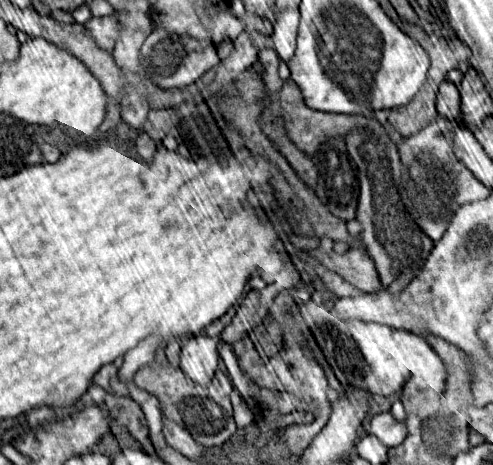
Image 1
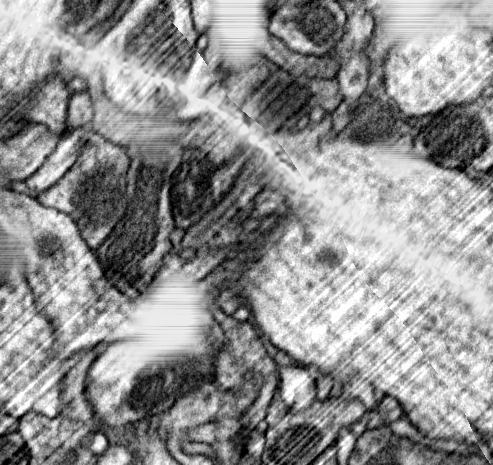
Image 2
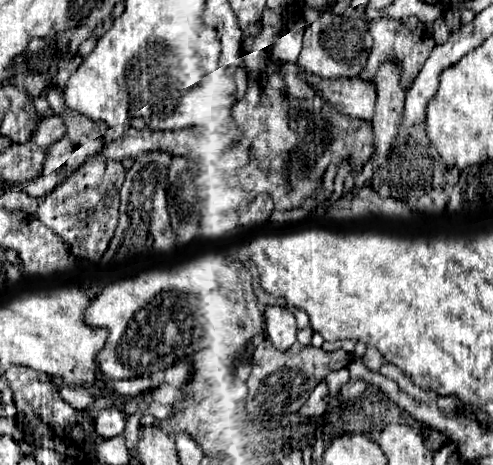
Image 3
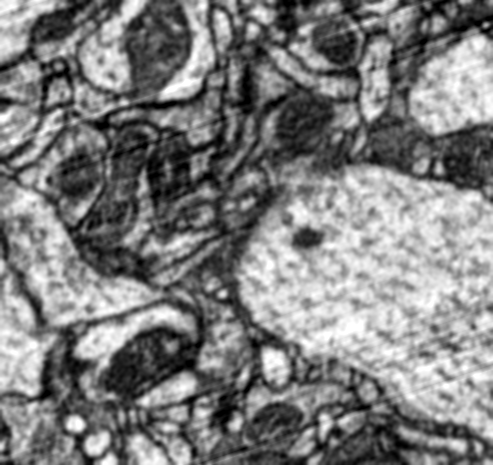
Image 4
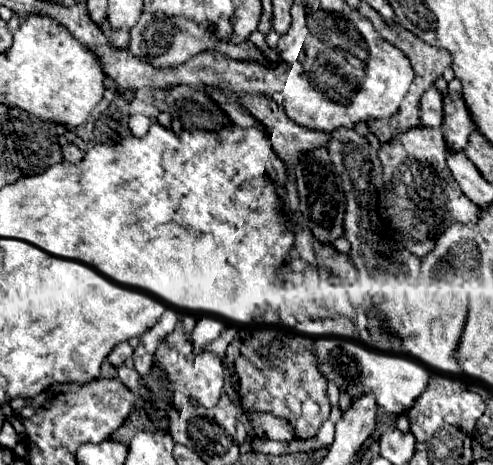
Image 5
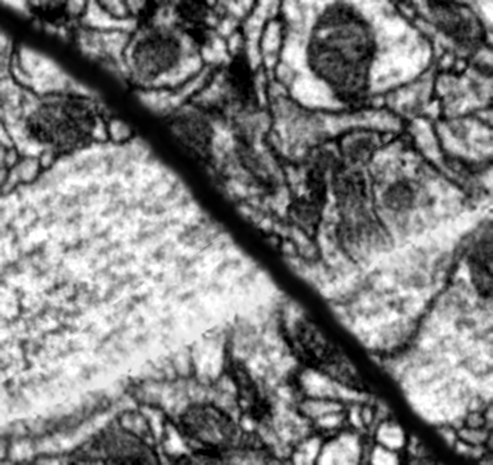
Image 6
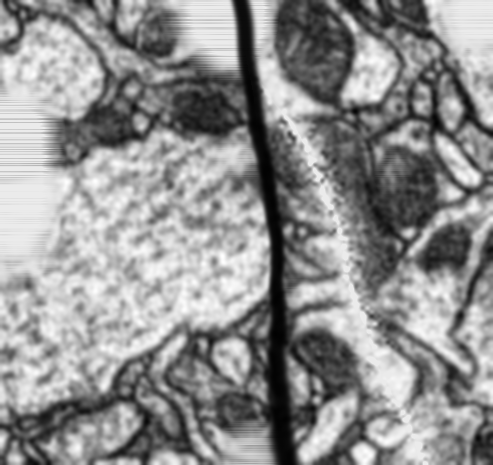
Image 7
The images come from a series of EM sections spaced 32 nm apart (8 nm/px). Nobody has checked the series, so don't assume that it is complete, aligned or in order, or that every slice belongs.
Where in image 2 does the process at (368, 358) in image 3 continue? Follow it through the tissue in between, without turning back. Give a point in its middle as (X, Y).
(393, 411)

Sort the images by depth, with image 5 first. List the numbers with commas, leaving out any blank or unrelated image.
5, 7, 1, 2, 4, 6, 3

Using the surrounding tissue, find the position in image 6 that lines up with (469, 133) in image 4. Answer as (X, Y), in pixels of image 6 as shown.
(67, 96)

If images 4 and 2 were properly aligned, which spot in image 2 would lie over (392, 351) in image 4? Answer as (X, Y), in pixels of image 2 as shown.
(413, 371)

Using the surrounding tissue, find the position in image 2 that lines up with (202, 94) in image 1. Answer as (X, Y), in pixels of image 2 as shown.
(285, 63)

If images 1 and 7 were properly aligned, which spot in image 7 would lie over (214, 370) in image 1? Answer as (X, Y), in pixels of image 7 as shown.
(250, 368)

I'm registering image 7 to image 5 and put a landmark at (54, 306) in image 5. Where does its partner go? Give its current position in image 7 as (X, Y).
(62, 325)

